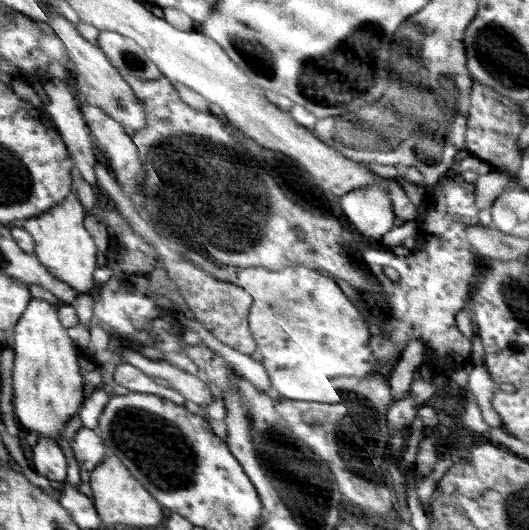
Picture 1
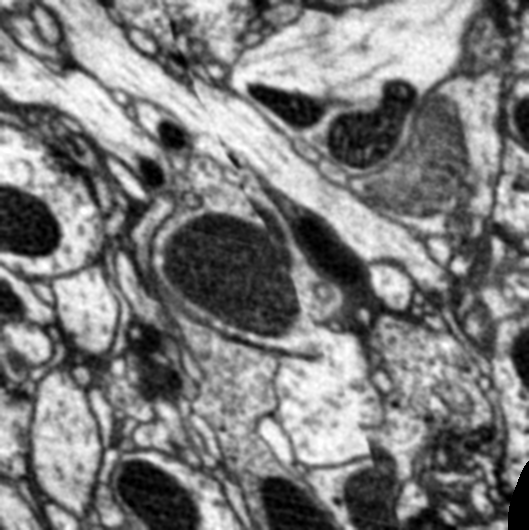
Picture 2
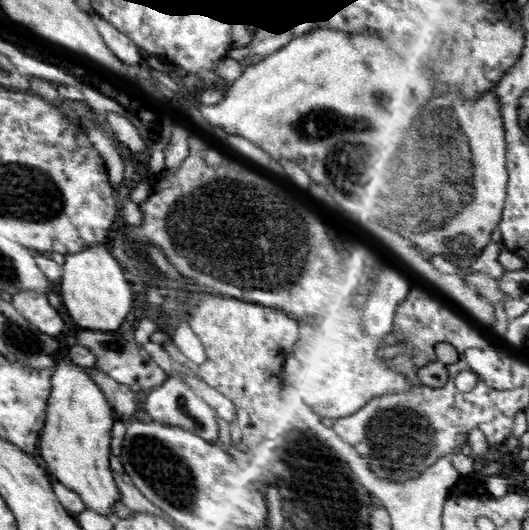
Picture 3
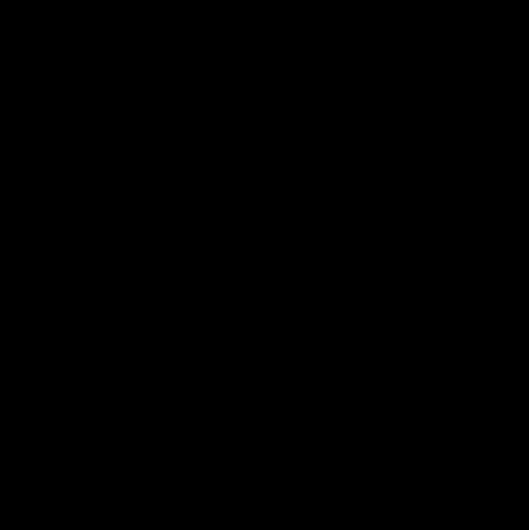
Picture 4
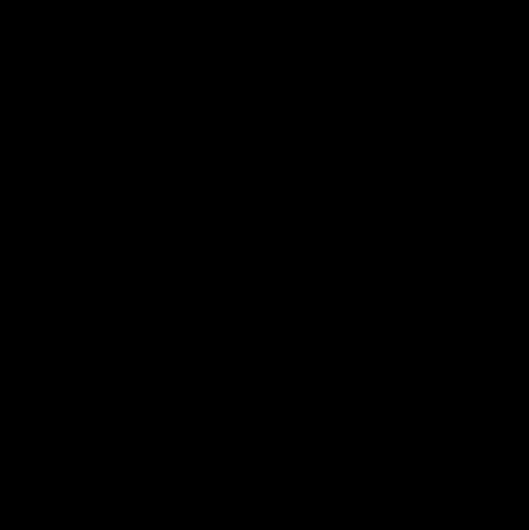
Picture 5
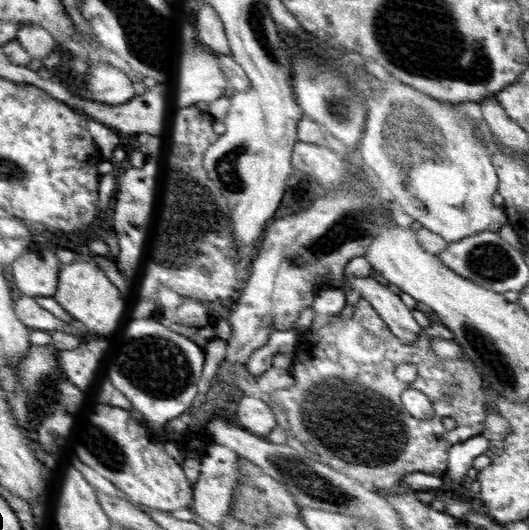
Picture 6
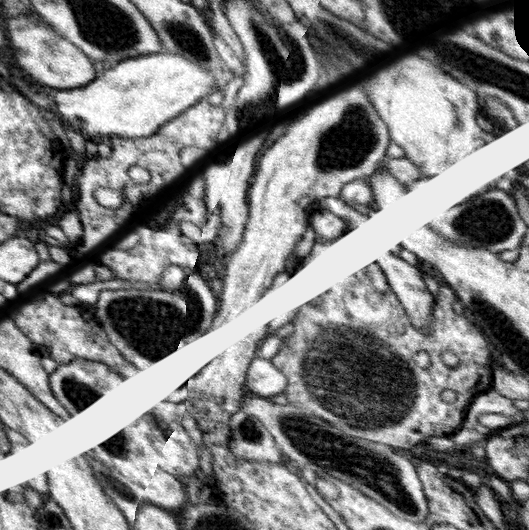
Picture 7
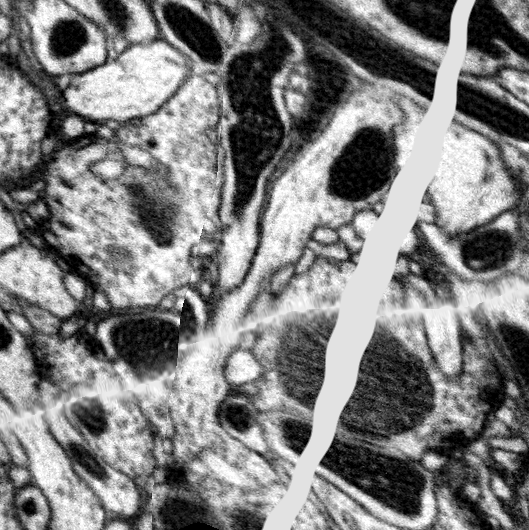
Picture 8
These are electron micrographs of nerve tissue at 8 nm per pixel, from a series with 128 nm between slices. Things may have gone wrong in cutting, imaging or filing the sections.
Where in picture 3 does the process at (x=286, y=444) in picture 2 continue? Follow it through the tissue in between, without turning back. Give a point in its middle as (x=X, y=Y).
(x=417, y=506)

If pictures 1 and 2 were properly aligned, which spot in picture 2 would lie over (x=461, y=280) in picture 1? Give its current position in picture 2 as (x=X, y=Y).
(x=485, y=346)

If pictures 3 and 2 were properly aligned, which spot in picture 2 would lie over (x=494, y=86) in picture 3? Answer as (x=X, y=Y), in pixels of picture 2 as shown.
(x=488, y=83)

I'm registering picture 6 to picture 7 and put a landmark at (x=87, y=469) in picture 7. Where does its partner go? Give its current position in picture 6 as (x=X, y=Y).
(x=75, y=482)

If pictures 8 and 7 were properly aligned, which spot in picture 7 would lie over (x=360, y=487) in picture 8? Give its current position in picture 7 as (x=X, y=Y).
(x=362, y=485)

